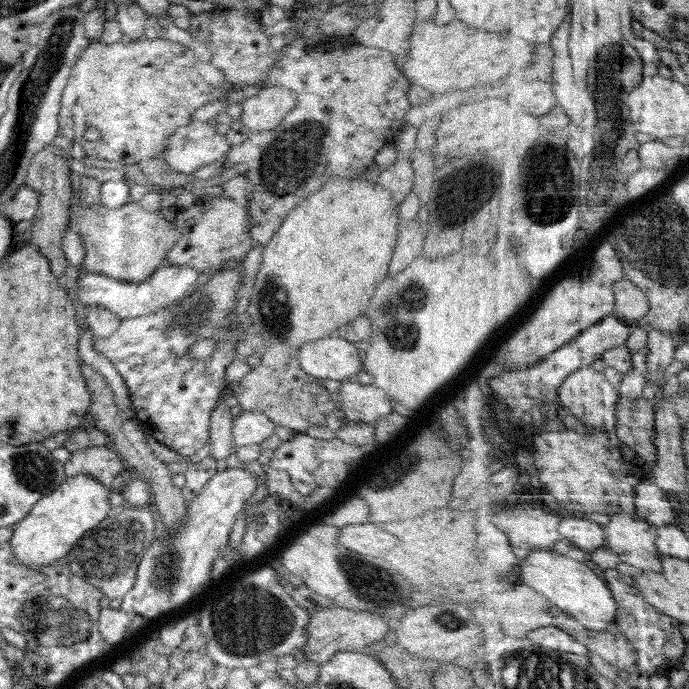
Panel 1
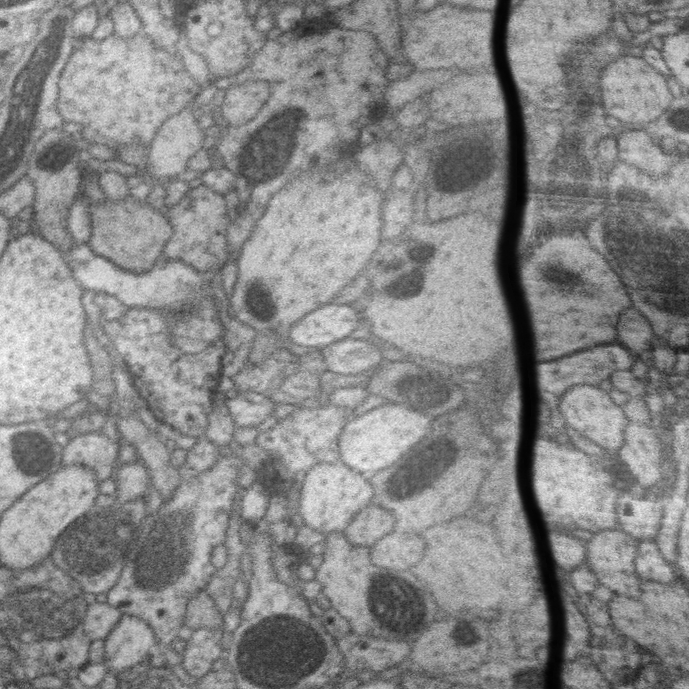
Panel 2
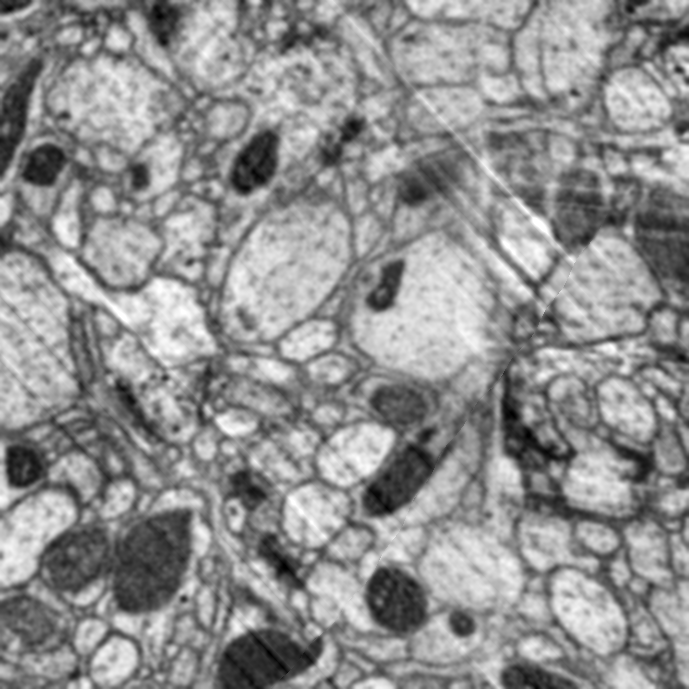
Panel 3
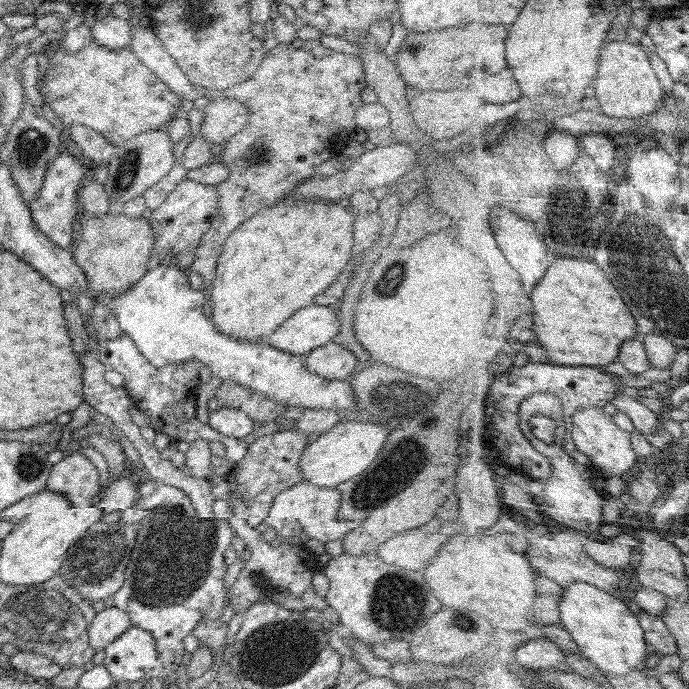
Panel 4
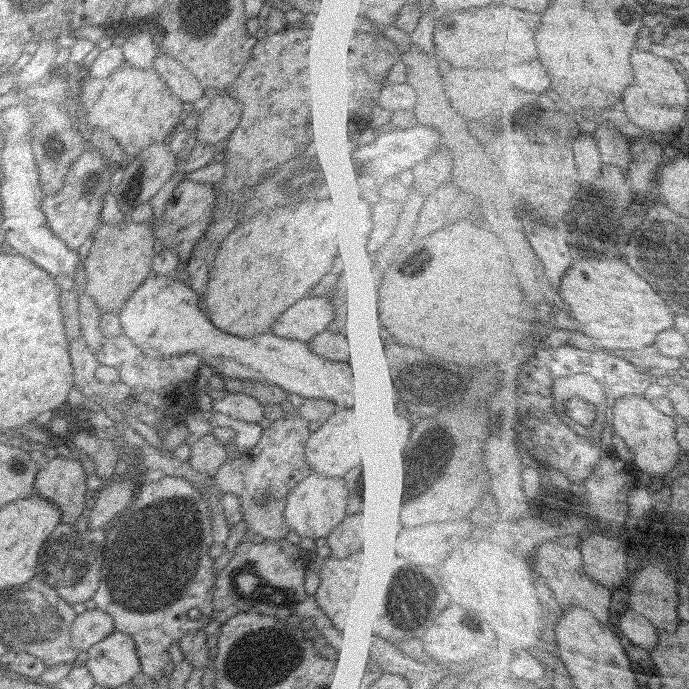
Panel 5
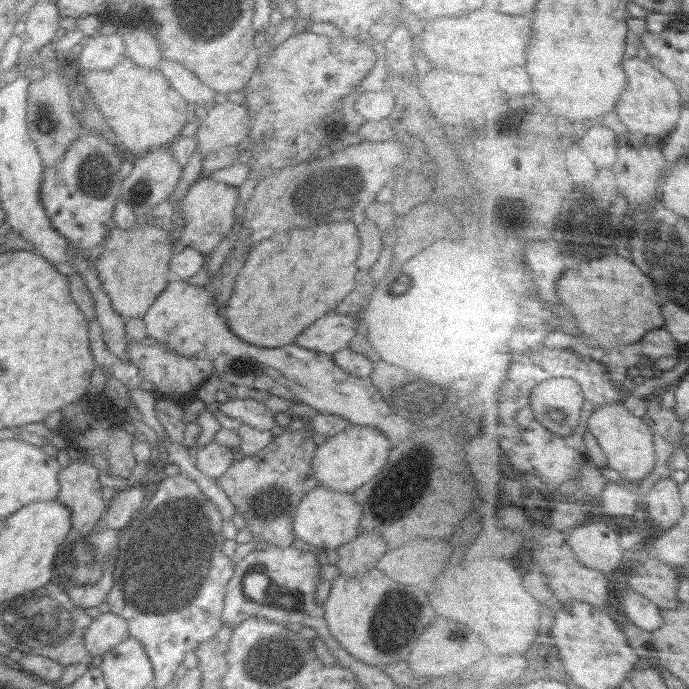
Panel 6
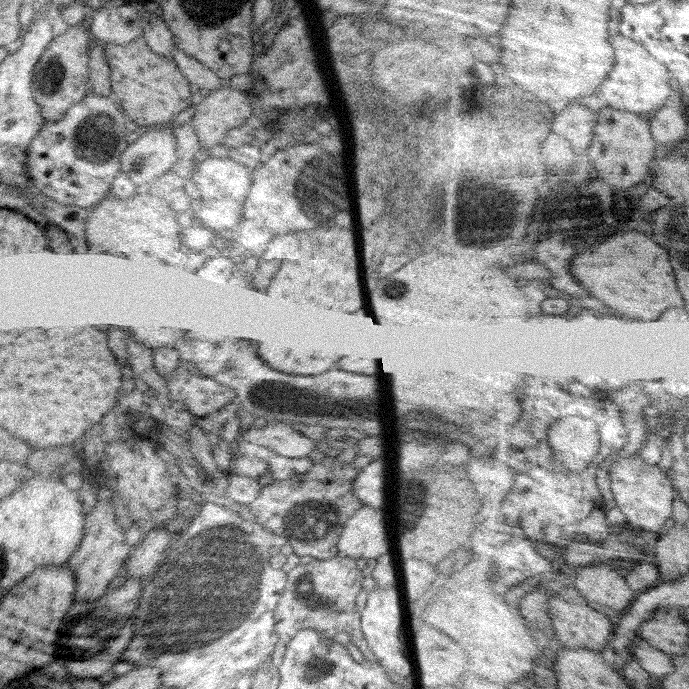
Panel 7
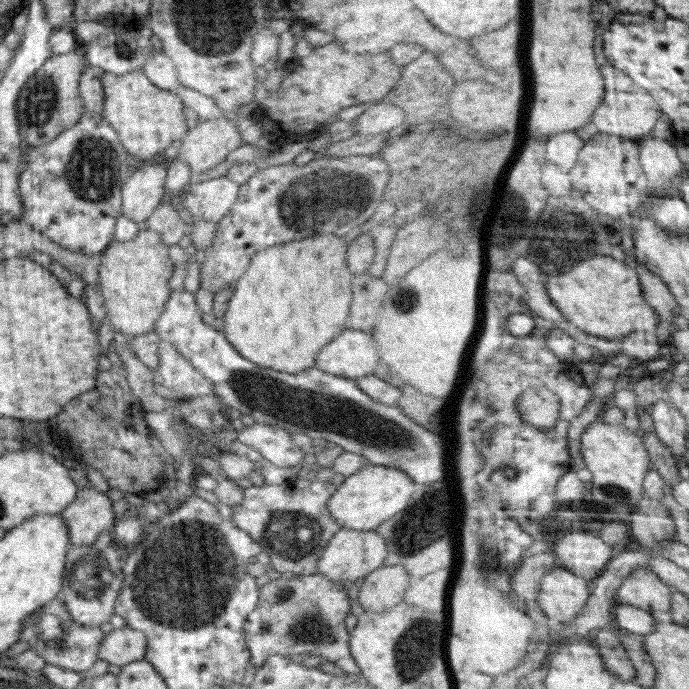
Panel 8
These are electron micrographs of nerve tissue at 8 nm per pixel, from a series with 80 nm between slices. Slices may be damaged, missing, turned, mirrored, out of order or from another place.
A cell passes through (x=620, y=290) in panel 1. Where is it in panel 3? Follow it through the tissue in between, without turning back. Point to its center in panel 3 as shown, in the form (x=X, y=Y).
(x=665, y=323)

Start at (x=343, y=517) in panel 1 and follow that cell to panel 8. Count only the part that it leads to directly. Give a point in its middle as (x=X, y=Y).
(x=384, y=589)

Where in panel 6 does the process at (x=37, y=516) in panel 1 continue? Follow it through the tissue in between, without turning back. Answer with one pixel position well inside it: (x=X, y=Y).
(x=19, y=559)

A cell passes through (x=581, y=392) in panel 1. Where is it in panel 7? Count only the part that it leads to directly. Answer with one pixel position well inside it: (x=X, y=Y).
(x=647, y=494)

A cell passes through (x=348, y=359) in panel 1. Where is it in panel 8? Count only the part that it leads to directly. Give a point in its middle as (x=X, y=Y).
(x=356, y=354)

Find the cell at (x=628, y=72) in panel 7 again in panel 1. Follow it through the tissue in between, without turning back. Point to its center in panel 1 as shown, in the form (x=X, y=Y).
(x=662, y=110)

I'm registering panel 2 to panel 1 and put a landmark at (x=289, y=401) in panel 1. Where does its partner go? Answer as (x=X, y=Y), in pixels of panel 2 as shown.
(x=280, y=374)

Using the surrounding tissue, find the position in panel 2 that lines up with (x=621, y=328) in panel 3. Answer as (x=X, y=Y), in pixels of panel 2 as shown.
(x=589, y=340)

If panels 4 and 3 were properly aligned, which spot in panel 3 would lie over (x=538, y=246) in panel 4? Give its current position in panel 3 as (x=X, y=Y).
(x=546, y=245)

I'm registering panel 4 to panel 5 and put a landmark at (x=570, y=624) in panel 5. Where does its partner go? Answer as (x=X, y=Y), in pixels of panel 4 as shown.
(x=579, y=607)

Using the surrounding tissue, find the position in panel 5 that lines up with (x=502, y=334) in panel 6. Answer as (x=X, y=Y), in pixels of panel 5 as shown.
(x=518, y=326)

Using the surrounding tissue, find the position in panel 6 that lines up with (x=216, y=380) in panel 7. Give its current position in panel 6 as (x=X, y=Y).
(x=190, y=354)

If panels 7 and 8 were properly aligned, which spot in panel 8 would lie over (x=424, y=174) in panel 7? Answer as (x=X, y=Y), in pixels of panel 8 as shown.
(x=479, y=180)

